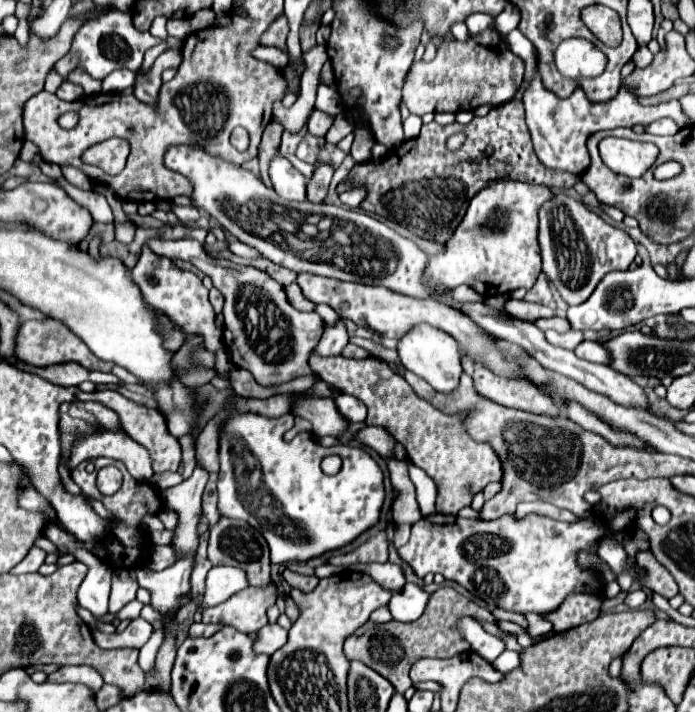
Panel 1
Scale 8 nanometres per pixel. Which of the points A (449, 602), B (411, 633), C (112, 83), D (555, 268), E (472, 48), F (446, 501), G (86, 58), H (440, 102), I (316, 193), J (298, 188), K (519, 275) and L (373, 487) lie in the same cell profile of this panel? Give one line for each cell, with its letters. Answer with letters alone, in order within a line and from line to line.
A B
C
D
E H
F
G
I
J
K
L

